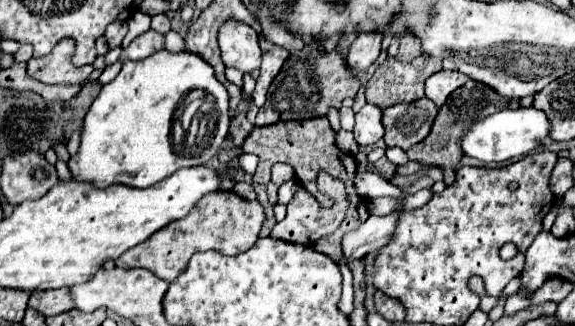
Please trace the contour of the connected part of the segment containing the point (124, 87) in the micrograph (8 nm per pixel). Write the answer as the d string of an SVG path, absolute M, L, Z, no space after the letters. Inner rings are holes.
M161 49L147 59L141 61L125 61L121 73L95 97L91 111L85 117L83 133L81 133L81 147L77 157L69 159L69 169L75 179L89 181L97 187L107 187L111 183L125 183L129 187L151 187L165 177L173 175L181 167L193 167L207 163L215 153L219 153L223 139L229 133L229 93L225 85L215 77L213 67L197 53L191 51L167 51ZM199 89L203 93L211 93L215 97L215 125L213 131L207 131L209 139L197 149L181 149L183 145L173 145L173 115L183 97L189 97L189 91Z

